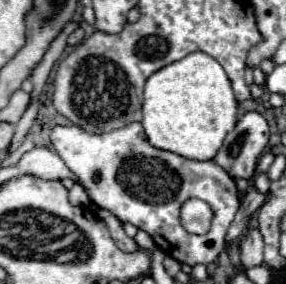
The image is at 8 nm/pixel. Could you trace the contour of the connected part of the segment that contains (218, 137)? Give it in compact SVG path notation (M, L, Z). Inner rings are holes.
M194 52L148 78L142 114L144 133L154 148L192 160L212 160L236 124L238 102L224 68L212 56Z

